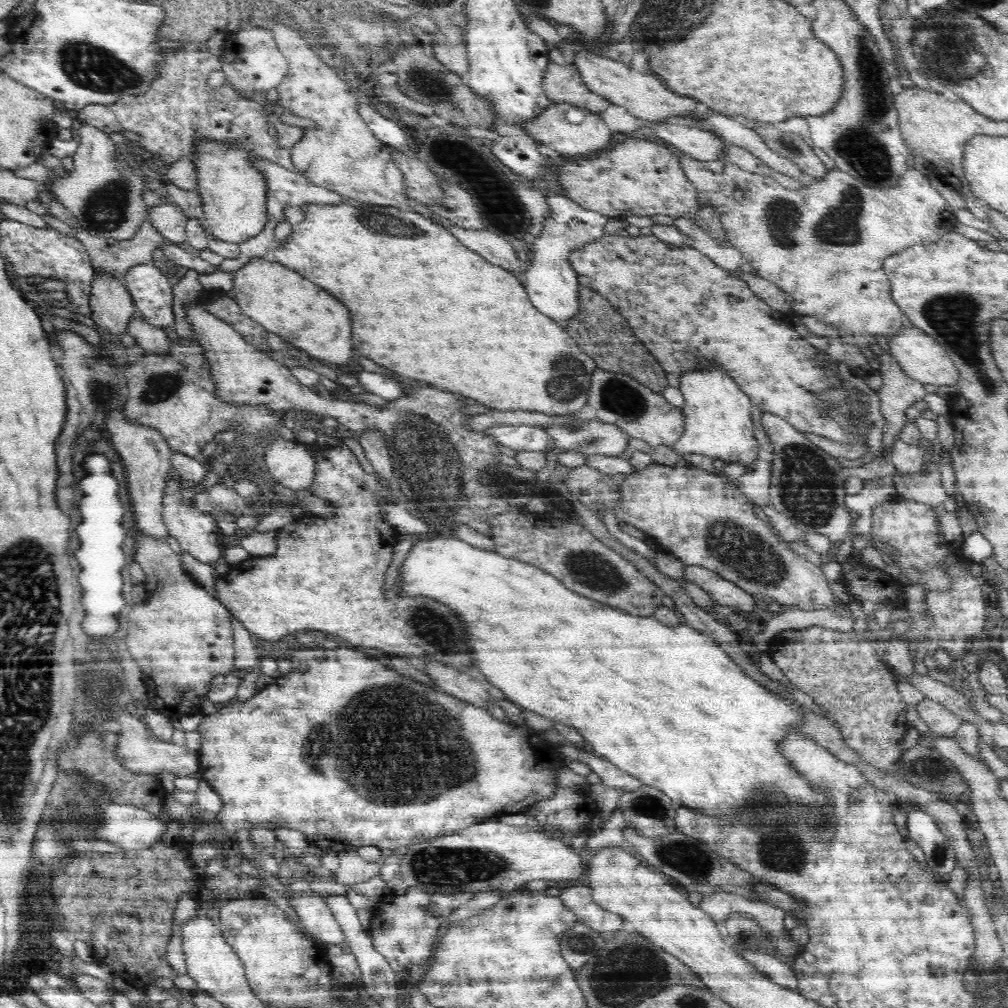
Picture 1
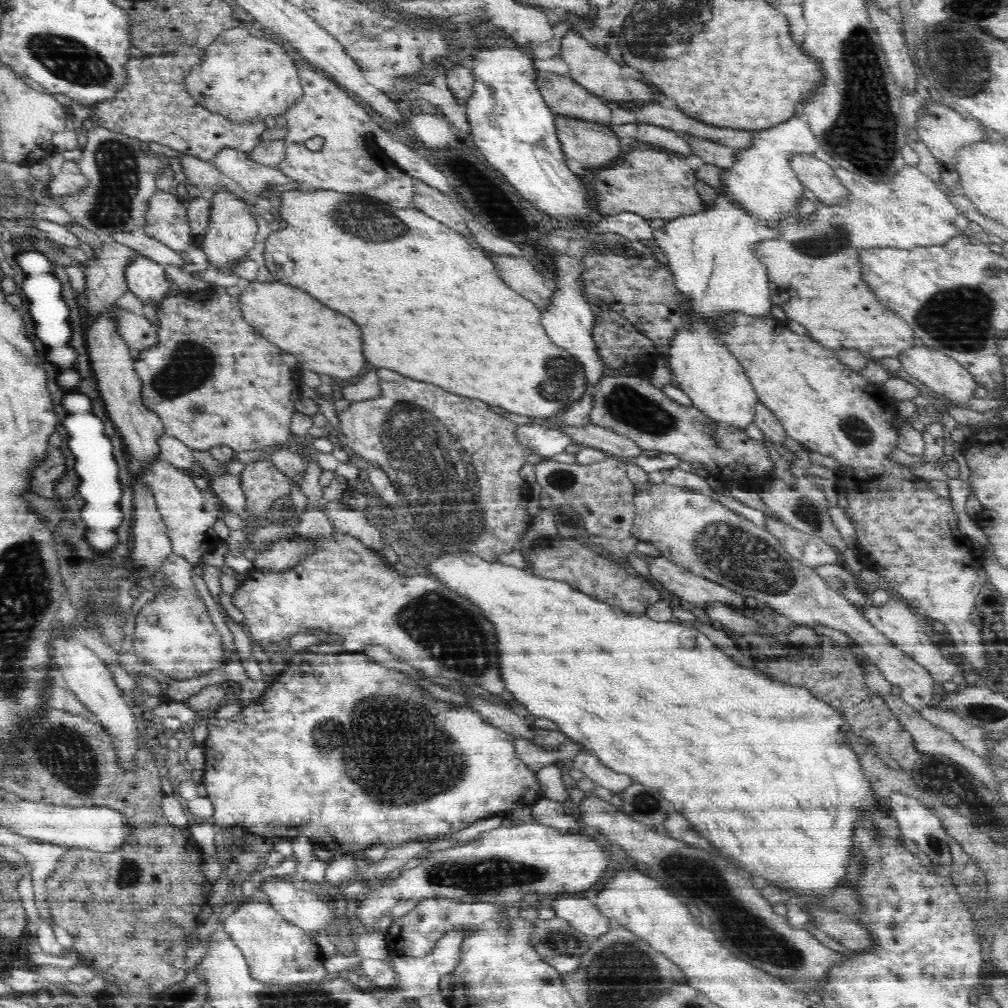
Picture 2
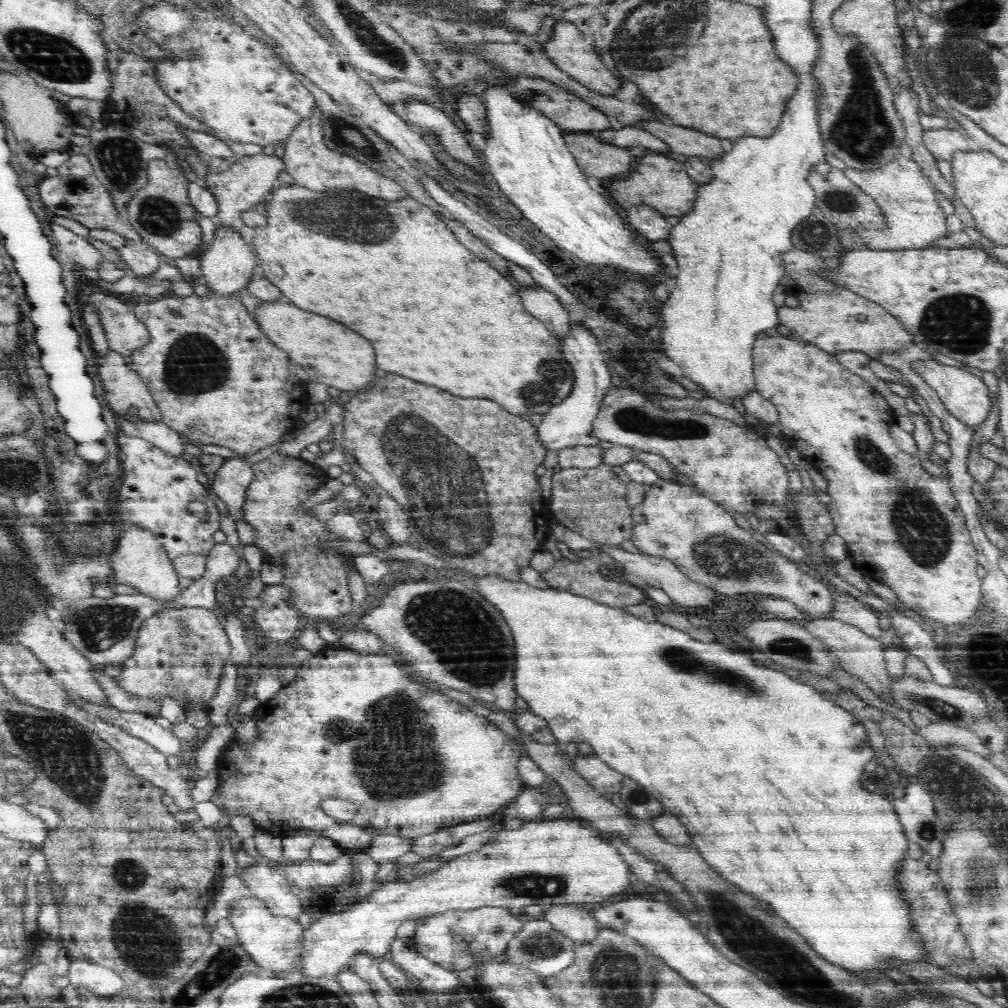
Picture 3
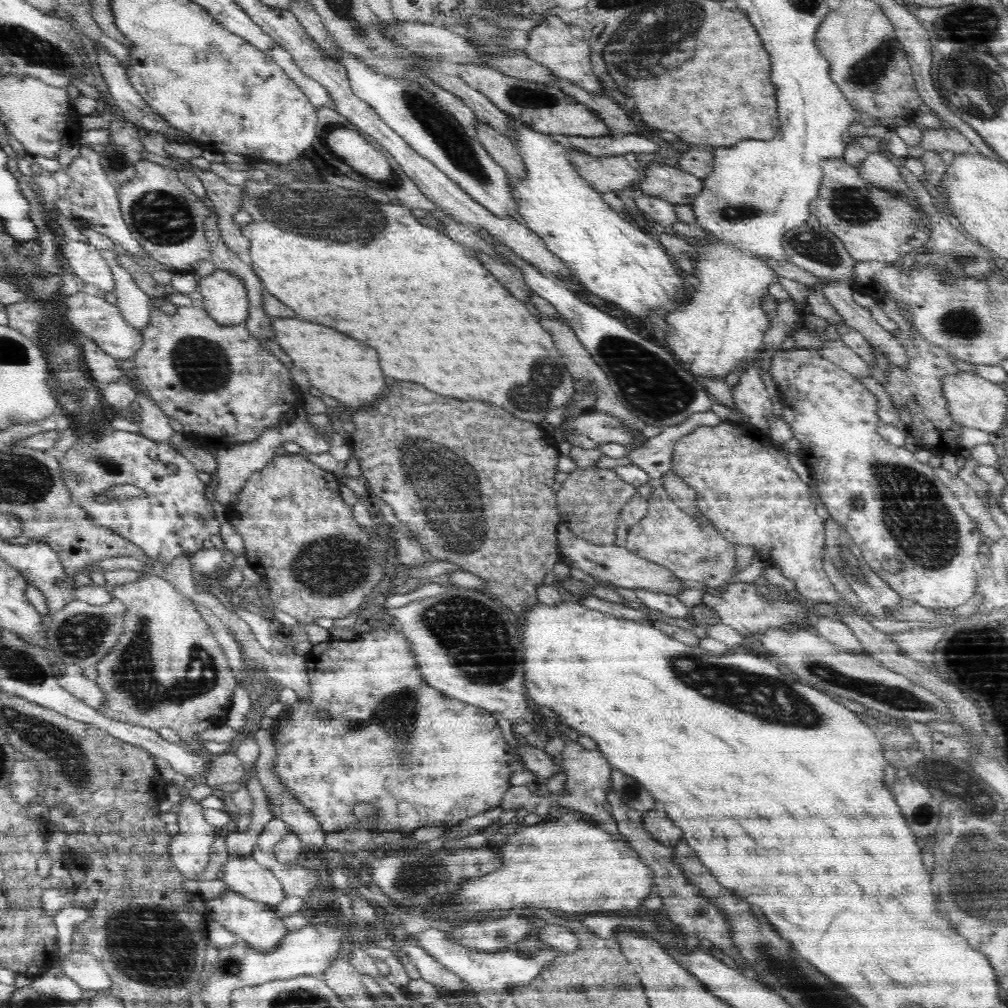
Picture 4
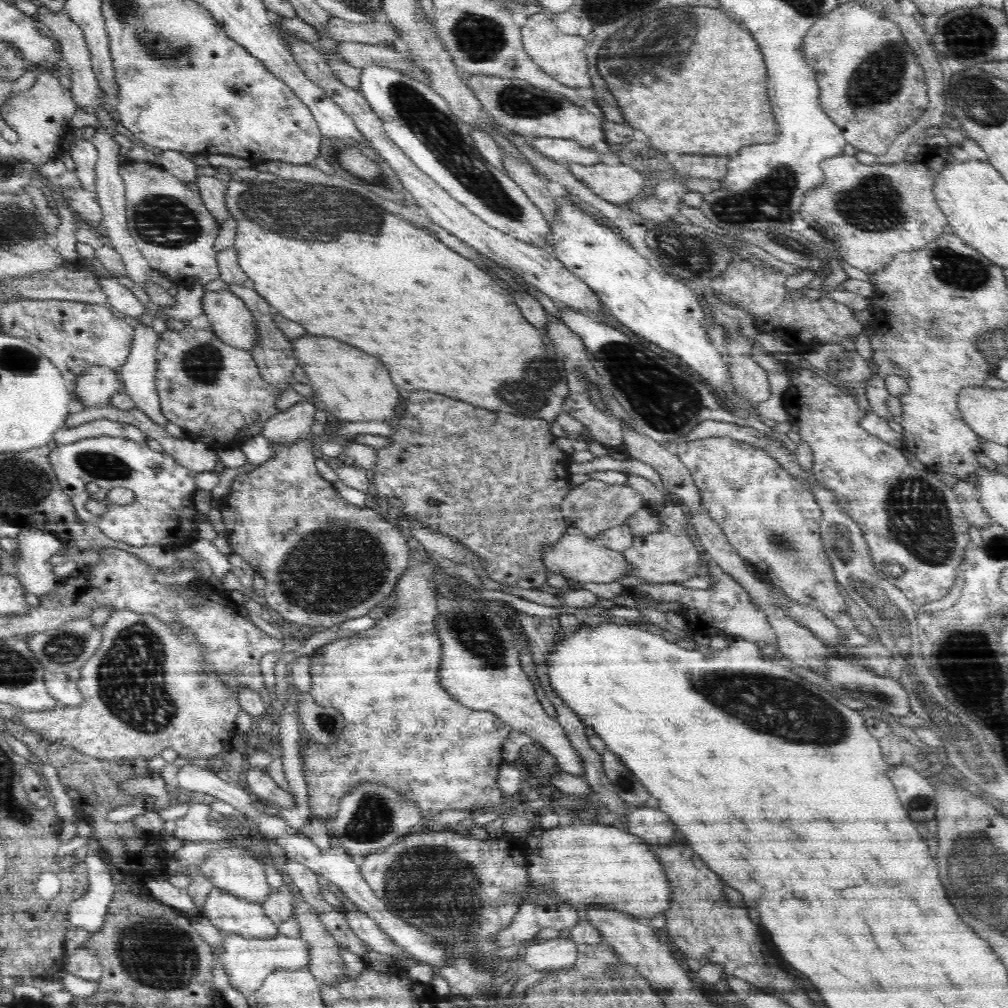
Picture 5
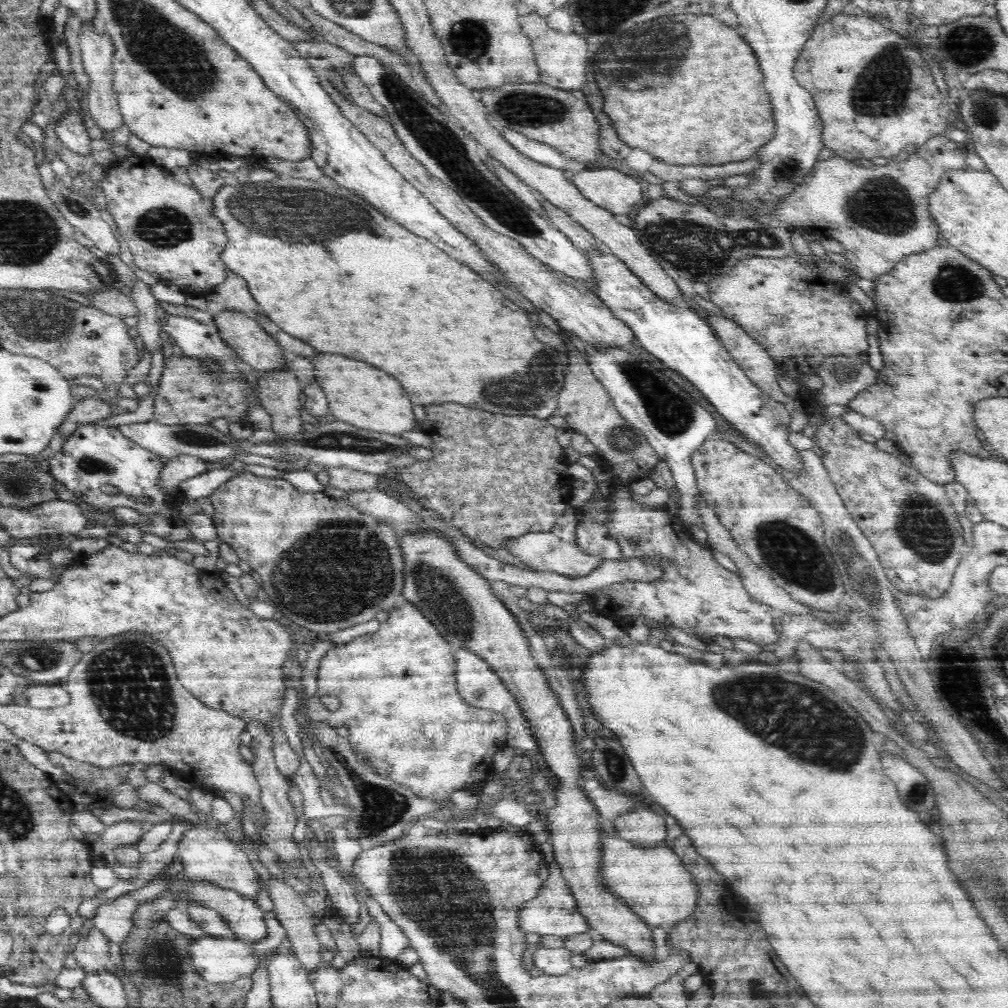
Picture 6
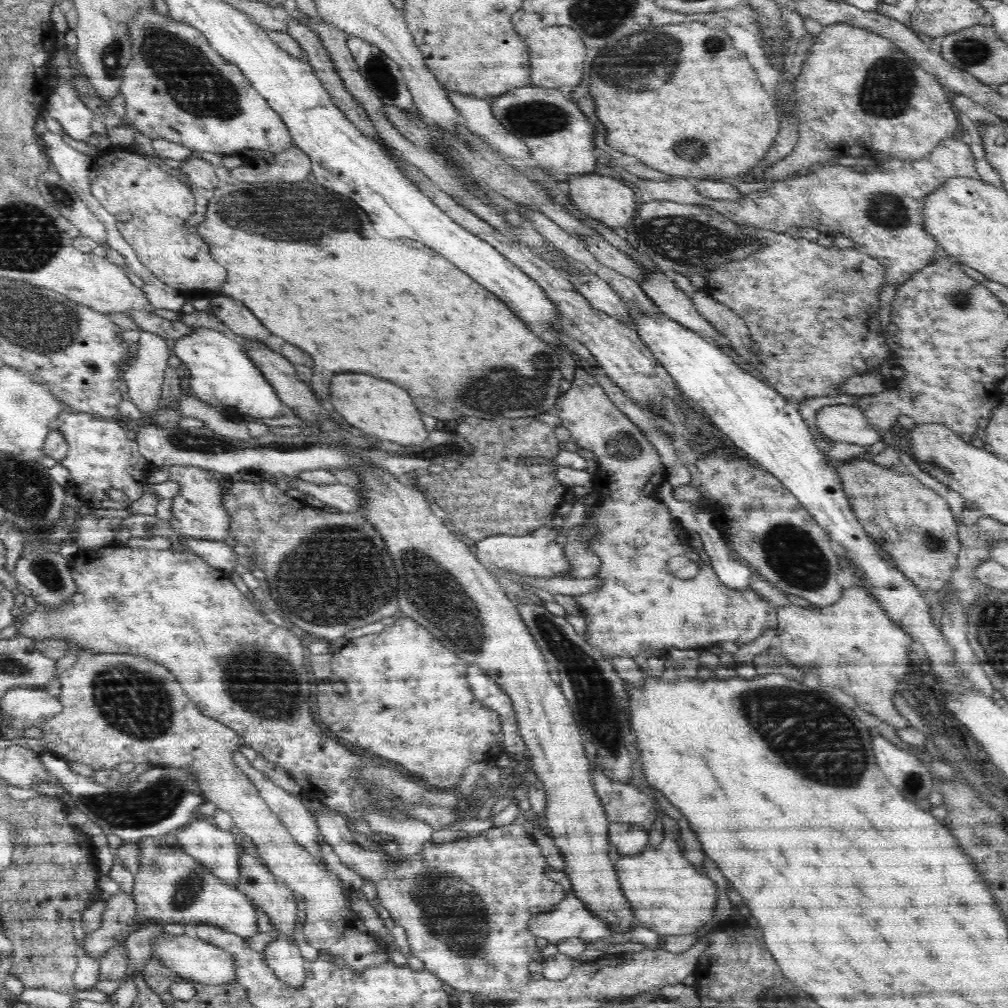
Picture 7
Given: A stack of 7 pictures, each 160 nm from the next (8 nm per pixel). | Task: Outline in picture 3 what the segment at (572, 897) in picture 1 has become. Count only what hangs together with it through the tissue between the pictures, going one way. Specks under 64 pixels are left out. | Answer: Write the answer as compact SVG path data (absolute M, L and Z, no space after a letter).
M580 904L550 906L544 918L576 945L591 941L601 928L594 915Z

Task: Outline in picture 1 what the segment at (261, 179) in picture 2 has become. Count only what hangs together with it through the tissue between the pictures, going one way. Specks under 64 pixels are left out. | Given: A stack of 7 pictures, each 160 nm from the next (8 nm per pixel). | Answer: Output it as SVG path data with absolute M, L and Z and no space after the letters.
M254 159L253 165L258 166L264 175L267 192L267 211L278 222L286 221L284 209L287 206L307 204L340 204L350 202L350 198L333 190L326 190L308 183L296 172L286 170L279 164L264 159Z

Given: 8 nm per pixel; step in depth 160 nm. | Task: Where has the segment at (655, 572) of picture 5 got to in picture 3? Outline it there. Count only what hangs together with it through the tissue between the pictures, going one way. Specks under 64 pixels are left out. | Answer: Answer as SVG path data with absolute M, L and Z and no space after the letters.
M662 478L651 483L651 489L646 491L644 500L637 503L632 512L632 536L629 542L643 554L664 558L676 564L681 571L693 582L698 582L710 588L720 595L732 596L735 594L774 597L790 601L804 613L804 616L816 618L830 618L832 610L832 594L822 584L822 580L814 580L804 576L802 568L798 570L792 562L786 562L778 554L770 552L764 544L760 544L752 534L738 528L734 517L724 511L719 503L712 502L706 494L702 494L697 488L681 484L680 482L666 482Z

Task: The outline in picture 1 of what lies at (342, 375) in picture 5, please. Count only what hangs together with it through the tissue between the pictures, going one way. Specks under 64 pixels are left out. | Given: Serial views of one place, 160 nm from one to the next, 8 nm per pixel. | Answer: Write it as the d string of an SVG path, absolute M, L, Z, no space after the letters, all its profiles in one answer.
M264 258L252 259L234 275L232 290L236 295L233 298L244 315L318 362L333 367L350 362L352 322L346 306L334 296L320 290L296 271Z

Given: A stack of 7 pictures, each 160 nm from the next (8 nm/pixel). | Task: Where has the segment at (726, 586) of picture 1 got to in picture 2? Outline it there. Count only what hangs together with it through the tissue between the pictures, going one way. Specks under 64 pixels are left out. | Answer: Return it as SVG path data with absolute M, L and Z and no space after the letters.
M664 557L652 558L647 562L649 574L668 591L668 593L686 602L692 602L704 609L708 602L723 602L730 607L744 604L740 594L720 586L710 579L702 578L684 566L680 566Z

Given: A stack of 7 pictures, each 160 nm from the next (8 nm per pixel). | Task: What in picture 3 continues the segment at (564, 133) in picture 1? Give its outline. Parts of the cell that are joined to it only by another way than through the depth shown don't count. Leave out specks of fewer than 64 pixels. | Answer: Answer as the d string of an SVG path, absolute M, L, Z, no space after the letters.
M565 131L567 135L564 138L567 147L572 156L576 159L580 171L589 174L594 178L604 180L612 177L620 177L620 174L627 174L631 170L631 163L634 158L630 155L629 149L622 146L614 146L611 143L600 142L594 132L583 131Z

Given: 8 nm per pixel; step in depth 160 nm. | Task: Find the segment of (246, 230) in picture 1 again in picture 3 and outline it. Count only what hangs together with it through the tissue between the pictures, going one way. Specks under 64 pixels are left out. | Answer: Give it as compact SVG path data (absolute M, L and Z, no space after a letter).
M218 226L214 234L212 244L201 254L197 255L200 259L202 278L206 286L214 291L214 294L229 294L232 297L240 290L246 289L252 270L258 264L258 258L254 258L254 252L246 246L246 242L238 236L238 233L231 228Z

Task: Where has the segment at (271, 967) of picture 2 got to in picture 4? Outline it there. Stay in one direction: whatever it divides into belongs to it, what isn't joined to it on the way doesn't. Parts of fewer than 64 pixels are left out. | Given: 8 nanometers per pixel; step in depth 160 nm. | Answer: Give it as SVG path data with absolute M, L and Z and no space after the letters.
M226 892L220 898L208 900L207 907L209 916L218 924L230 932L235 932L242 941L261 953L271 953L278 949L280 941L289 933L282 923L282 918L276 915L274 909L263 902L253 901L240 893Z

